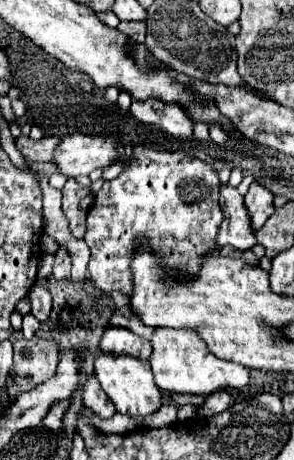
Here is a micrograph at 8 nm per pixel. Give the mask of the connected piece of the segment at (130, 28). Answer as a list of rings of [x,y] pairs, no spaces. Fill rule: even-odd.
[[[131,21],[131,23],[119,23],[119,27],[117,27],[121,33],[127,33],[135,43],[143,43],[145,41],[145,23],[135,23],[135,21]]]

